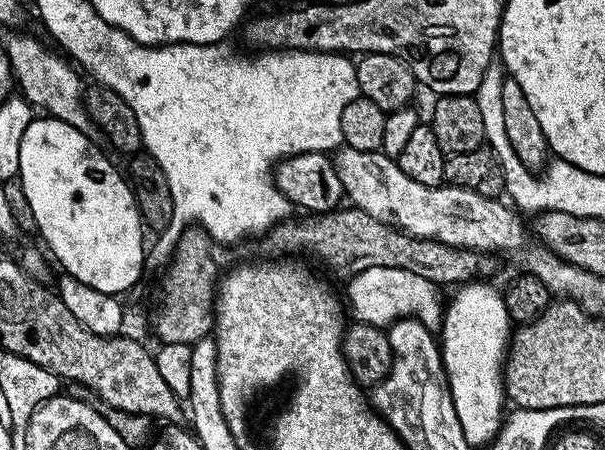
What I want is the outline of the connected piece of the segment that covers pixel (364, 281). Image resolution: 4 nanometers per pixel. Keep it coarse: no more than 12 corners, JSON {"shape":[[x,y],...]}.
{"shape":[[374,267],[346,287],[350,314],[386,329],[414,317],[432,333],[440,288],[417,273]]}

